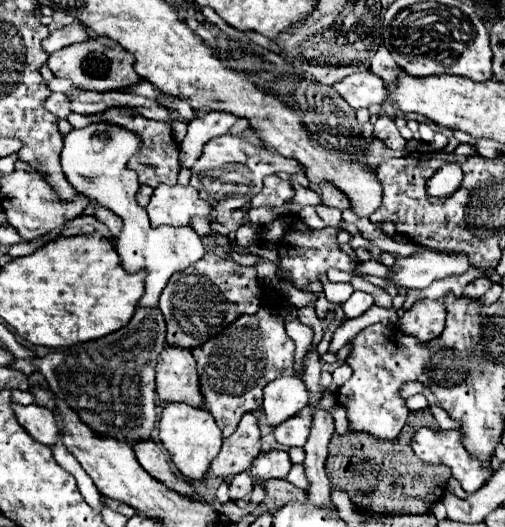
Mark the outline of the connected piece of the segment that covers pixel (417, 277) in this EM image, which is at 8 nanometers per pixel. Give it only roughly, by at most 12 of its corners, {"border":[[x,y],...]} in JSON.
{"border":[[420,248],[398,258],[380,288],[428,288],[470,268],[464,256]]}

